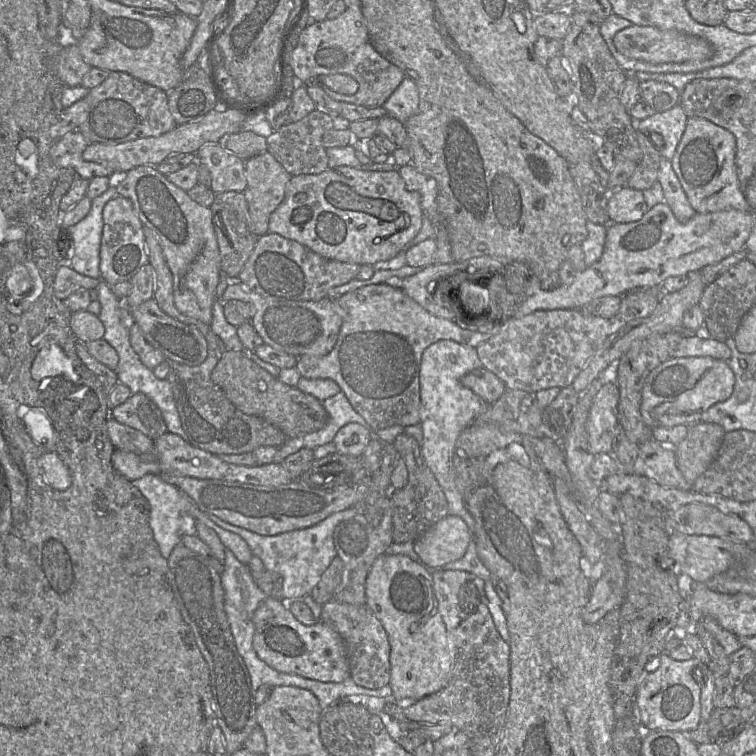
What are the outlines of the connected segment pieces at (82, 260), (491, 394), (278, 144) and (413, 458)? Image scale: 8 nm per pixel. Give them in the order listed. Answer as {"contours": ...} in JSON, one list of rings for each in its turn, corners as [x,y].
{"contours":[[[[111,185],[103,194],[92,199],[92,205],[89,213],[77,224],[65,229],[66,237],[60,236],[60,239],[65,239],[65,244],[67,244],[67,238],[70,241],[70,253],[68,259],[68,265],[73,268],[79,274],[91,277],[100,278],[100,249],[101,249],[101,239],[103,232],[103,209],[106,203],[116,196],[117,192],[114,185]]],[[[484,367],[475,369],[463,376],[461,383],[487,404],[496,402],[507,390],[504,382]]],[[[317,109],[297,122],[283,125],[266,138],[267,151],[292,176],[302,174],[320,174],[327,169],[328,156],[322,145],[324,133],[333,128],[333,119]]],[[[406,432],[399,434],[394,446],[407,467],[408,478],[400,489],[391,489],[389,497],[392,507],[393,543],[414,543],[434,524],[449,514],[448,502],[435,476],[428,468],[417,440]]]]}

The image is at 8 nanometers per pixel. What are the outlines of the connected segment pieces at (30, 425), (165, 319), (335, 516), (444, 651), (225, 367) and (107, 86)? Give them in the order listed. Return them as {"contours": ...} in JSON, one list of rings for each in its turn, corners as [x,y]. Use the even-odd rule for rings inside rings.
{"contours":[[[[21,407],[21,418],[32,439],[40,446],[53,448],[58,433],[44,408]]],[[[154,298],[130,309],[132,320],[140,327],[145,340],[166,358],[188,366],[198,366],[207,357],[207,341],[193,325],[180,322],[164,313]]],[[[361,502],[359,506],[352,506],[335,512],[313,526],[274,536],[260,535],[245,528],[232,525],[215,515],[207,515],[211,521],[215,522],[222,529],[240,536],[249,546],[253,556],[258,557],[263,562],[267,571],[275,572],[282,576],[283,585],[280,600],[303,600],[304,597],[311,595],[312,590],[319,583],[323,573],[337,556],[333,541],[335,527],[340,522],[360,513],[360,511],[362,511]]],[[[382,554],[371,566],[365,596],[366,606],[387,633],[392,699],[397,703],[412,703],[439,691],[448,679],[452,659],[430,569],[406,555]]],[[[226,350],[211,373],[212,381],[243,413],[258,416],[278,427],[287,438],[322,429],[328,413],[316,397],[281,382],[242,351]]],[[[110,72],[107,79],[99,86],[90,89],[84,99],[88,102],[88,115],[77,130],[90,143],[122,144],[141,138],[160,136],[177,126],[168,108],[168,93],[125,72]]]]}

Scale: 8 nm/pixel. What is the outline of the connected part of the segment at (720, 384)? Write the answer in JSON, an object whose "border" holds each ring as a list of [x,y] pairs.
{"border":[[[711,357],[669,358],[646,377],[640,404],[644,423],[651,429],[692,425],[701,414],[717,402],[727,400],[734,389],[735,375],[729,363]]]}

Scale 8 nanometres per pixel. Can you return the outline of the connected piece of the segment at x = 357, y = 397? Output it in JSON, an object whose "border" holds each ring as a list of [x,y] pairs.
{"border":[[[371,284],[349,291],[336,299],[341,310],[342,325],[333,349],[324,356],[302,355],[297,357],[295,367],[301,377],[308,379],[329,378],[345,393],[354,409],[374,430],[392,425],[403,427],[420,423],[420,366],[427,347],[444,339],[477,347],[499,331],[497,323],[491,332],[465,329],[455,322],[434,315],[424,309],[401,288],[388,284]]]}

